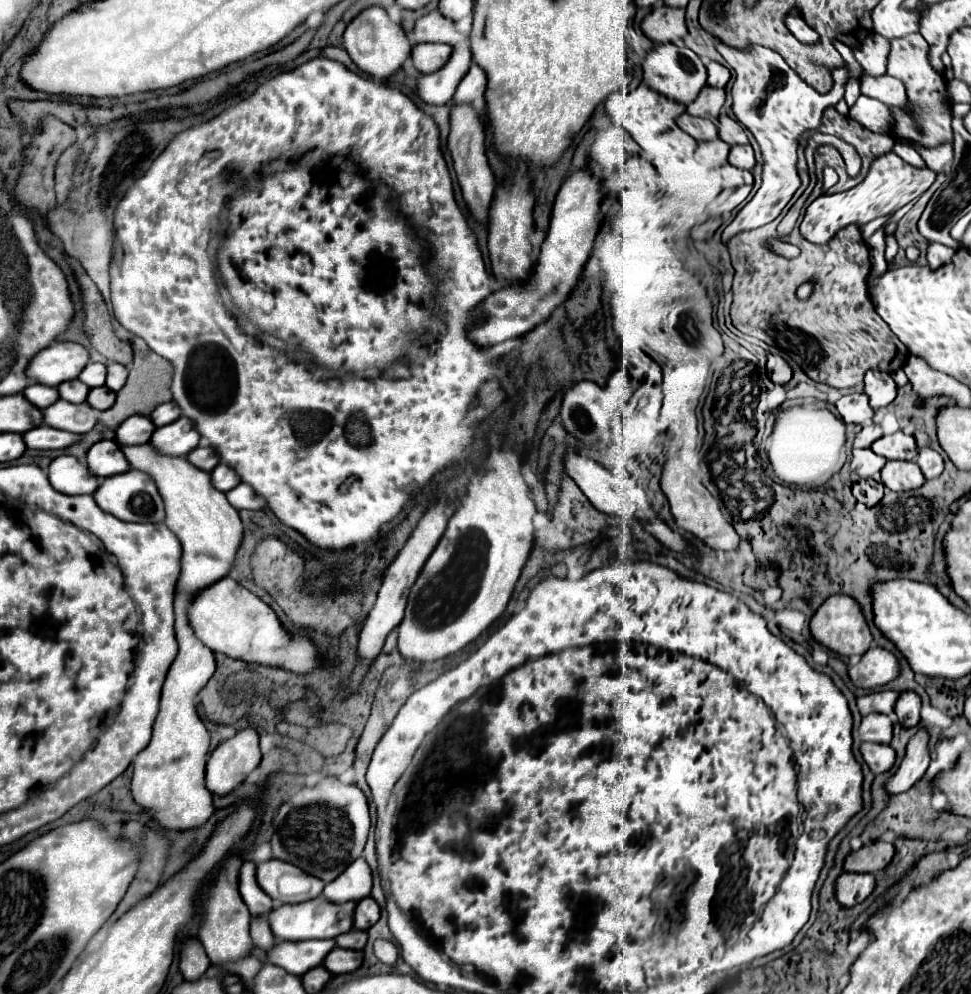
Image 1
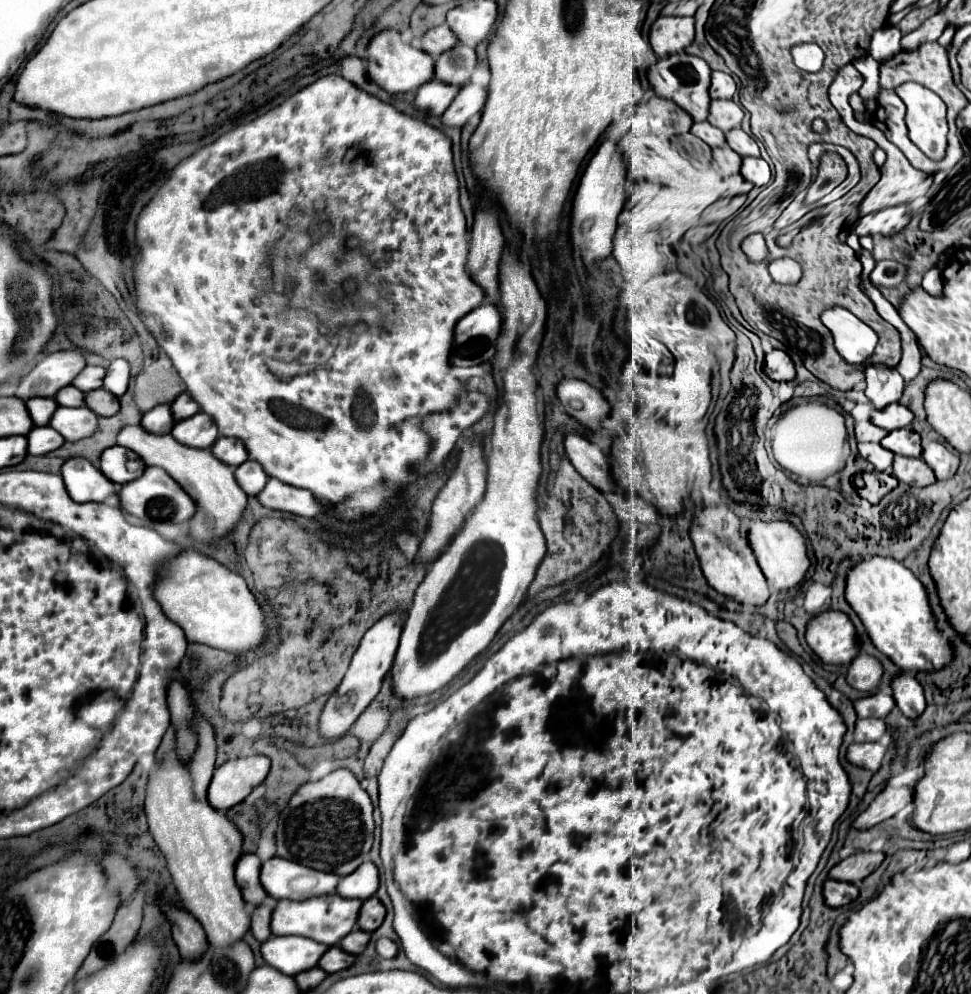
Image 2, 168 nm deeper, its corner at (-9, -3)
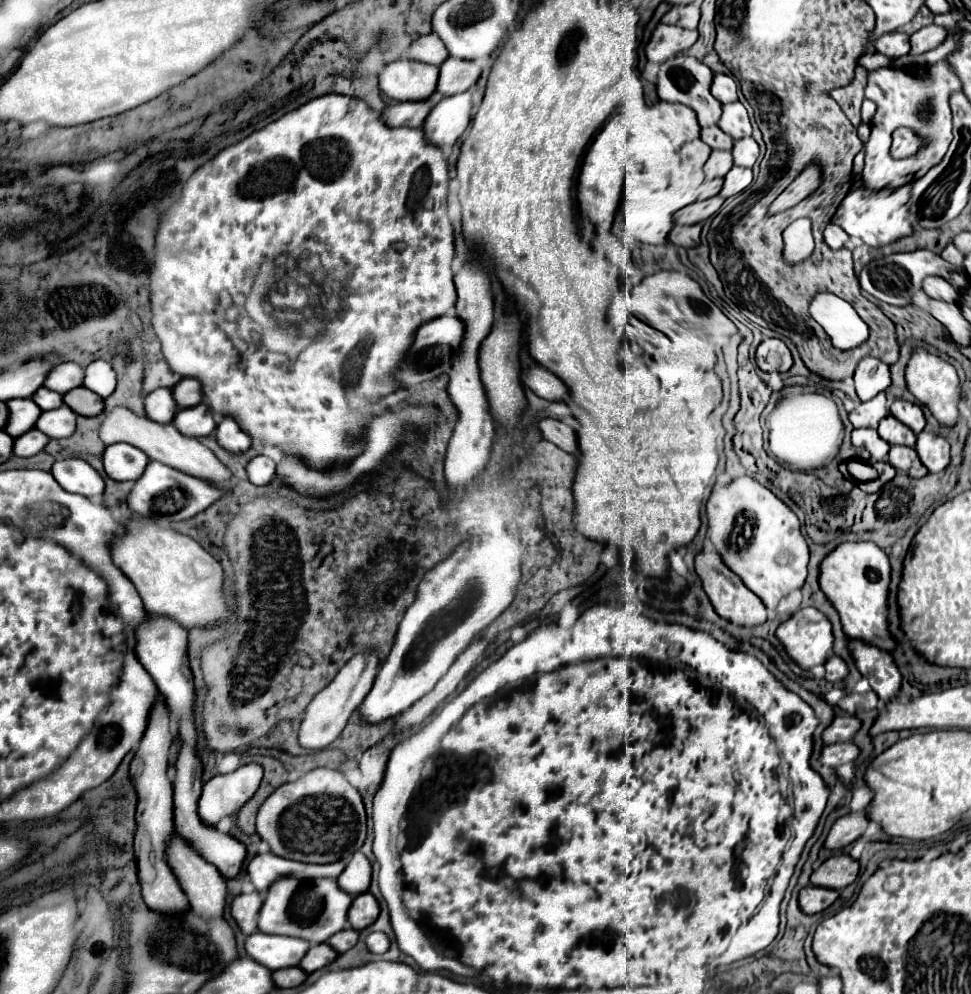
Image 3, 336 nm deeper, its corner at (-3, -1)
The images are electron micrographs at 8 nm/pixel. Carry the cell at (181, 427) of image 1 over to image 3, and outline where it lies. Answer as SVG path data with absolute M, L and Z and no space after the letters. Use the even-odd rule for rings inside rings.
M206 403L188 407L188 409L180 409L174 417L174 425L178 427L180 433L188 437L204 437L216 429L212 409L208 409Z

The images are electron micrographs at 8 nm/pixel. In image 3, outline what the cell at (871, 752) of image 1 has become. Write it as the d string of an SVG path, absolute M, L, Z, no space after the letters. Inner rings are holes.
M848 741L848 743L834 743L834 745L826 745L820 753L820 763L832 767L832 769L838 769L842 765L848 765L848 763L854 763L856 757L860 755L860 749Z

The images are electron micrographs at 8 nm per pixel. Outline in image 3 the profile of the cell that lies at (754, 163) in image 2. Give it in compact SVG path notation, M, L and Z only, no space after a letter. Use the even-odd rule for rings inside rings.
M732 167L726 177L724 177L724 185L720 189L720 197L732 197L738 195L740 191L744 191L746 187L750 187L752 183L752 169L742 169L742 167Z

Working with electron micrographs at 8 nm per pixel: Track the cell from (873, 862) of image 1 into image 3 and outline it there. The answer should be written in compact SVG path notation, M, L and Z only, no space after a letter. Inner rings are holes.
M840 855L840 857L830 857L826 859L812 875L810 883L816 887L830 887L830 889L844 889L850 885L858 875L858 861L850 859L850 855Z

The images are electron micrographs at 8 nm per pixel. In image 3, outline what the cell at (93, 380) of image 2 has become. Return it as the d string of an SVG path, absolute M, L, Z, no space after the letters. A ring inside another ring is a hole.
M60 363L60 365L54 365L44 381L44 387L46 389L52 389L60 395L68 393L70 389L76 389L80 387L84 381L84 369L78 365L78 363Z

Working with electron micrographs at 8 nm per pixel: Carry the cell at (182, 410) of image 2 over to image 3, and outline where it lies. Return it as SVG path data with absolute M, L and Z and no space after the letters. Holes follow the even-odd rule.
M192 377L182 379L182 381L174 387L174 399L176 399L176 403L178 403L180 409L198 405L198 403L202 401L202 389L200 389L198 379L192 379Z

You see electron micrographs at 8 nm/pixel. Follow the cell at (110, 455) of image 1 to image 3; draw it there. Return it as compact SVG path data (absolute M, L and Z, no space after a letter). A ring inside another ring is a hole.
M114 443L104 451L104 469L114 481L136 481L142 477L148 455L128 443Z

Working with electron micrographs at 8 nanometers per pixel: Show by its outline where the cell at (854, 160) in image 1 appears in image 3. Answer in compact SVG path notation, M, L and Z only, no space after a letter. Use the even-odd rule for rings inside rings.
M808 165L796 179L794 183L770 205L770 213L780 213L788 207L794 207L796 203L800 203L804 197L810 195L812 189L816 189L820 185L820 169L816 165Z

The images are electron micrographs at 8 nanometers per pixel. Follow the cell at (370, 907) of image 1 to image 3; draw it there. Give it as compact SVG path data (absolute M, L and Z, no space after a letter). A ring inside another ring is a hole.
M362 893L358 897L354 897L350 909L348 909L348 921L352 925L352 929L360 931L366 929L368 925L372 925L378 919L380 907L378 901L374 899L372 893Z

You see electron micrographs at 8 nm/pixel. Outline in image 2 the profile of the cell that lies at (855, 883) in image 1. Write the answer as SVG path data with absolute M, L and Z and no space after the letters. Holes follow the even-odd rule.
M826 879L824 881L824 901L830 907L842 907L854 901L860 895L860 887L854 883L846 881L836 881L836 879Z

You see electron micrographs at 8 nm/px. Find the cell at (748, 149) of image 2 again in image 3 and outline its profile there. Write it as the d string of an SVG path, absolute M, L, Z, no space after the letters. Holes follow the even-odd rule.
M744 137L734 141L732 159L736 167L752 167L758 159L758 143L752 137Z

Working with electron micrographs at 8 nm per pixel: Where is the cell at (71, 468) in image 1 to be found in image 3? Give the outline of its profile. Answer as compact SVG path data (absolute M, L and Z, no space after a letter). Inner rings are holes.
M68 457L68 459L56 461L52 465L52 475L68 493L96 497L96 495L102 495L104 491L104 479L84 459Z

